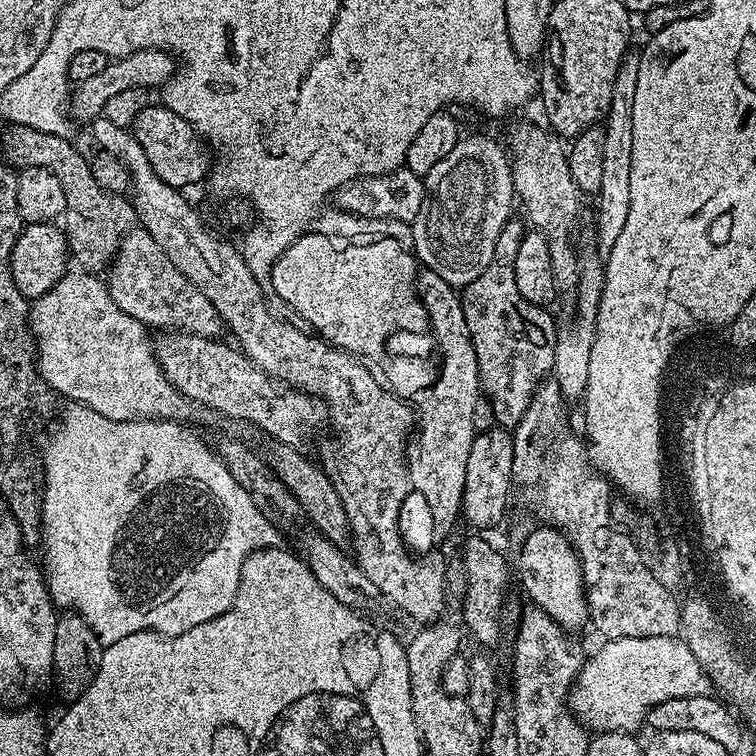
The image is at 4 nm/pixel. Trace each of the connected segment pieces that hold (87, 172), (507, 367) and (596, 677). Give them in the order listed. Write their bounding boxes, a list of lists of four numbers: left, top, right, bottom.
[[3,126,137,274],[458,218,557,430],[567,636,713,733]]

